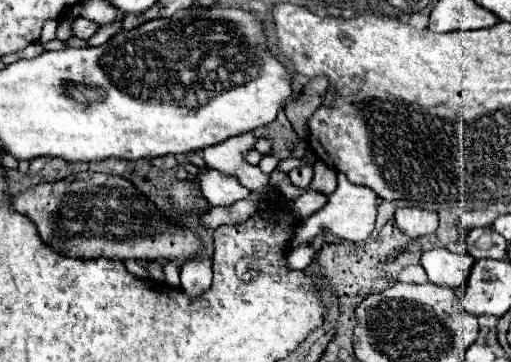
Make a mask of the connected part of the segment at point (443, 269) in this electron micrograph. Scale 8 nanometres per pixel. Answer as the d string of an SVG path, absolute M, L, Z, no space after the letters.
M435 248L421 256L421 266L429 282L449 288L459 288L467 280L473 264L475 260L469 254L455 254L447 248Z

